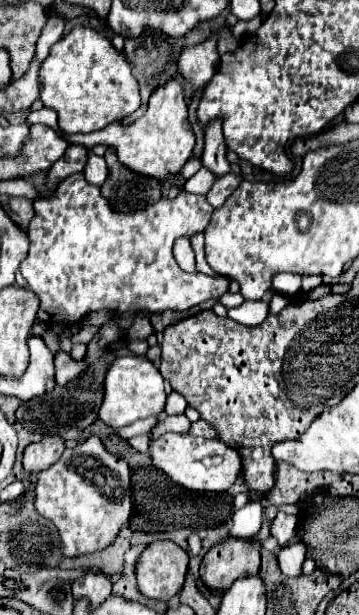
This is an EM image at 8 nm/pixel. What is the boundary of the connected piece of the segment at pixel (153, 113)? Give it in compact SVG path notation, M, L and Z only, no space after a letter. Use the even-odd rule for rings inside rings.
M169 80L169 84L157 88L157 92L153 92L153 96L149 98L147 112L131 124L115 122L101 132L63 136L70 144L82 145L87 149L97 144L107 144L115 148L117 158L125 168L161 182L165 182L171 174L179 174L187 160L193 156L195 148L195 134L187 120L187 104L183 100L183 88L179 80Z

